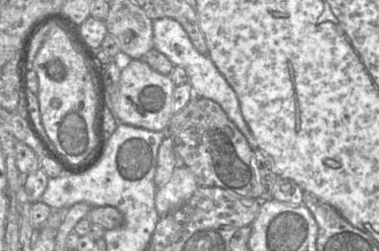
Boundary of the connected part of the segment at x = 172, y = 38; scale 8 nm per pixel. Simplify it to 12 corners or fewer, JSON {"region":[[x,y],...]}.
{"region":[[172,18],[154,20],[154,48],[186,71],[194,96],[217,102],[258,143],[236,92]]}

